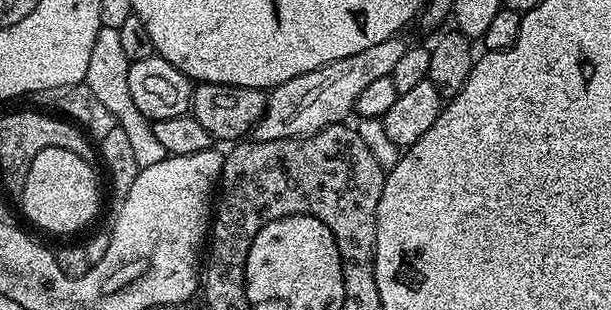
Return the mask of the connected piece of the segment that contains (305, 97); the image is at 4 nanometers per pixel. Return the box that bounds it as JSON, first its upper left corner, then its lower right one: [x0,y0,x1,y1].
[252,35,407,142]

